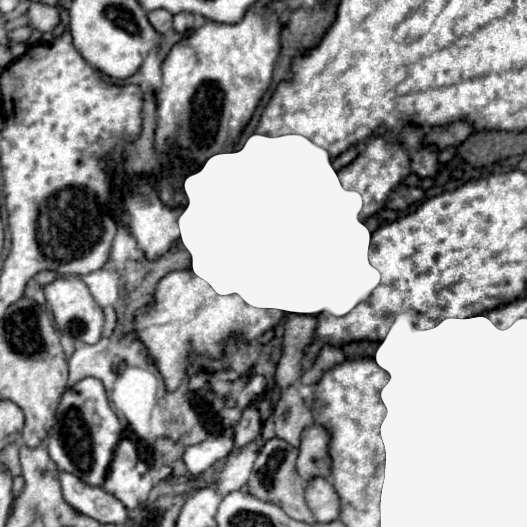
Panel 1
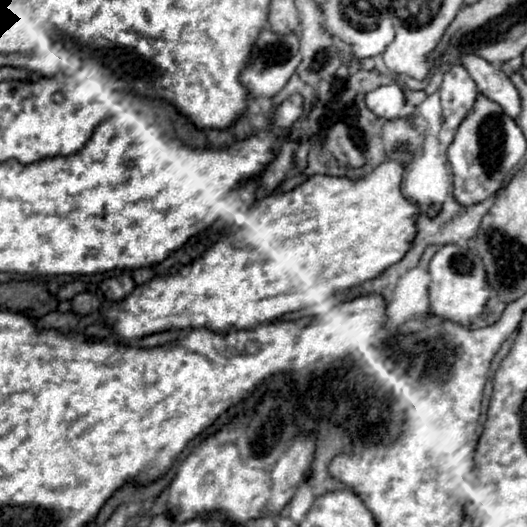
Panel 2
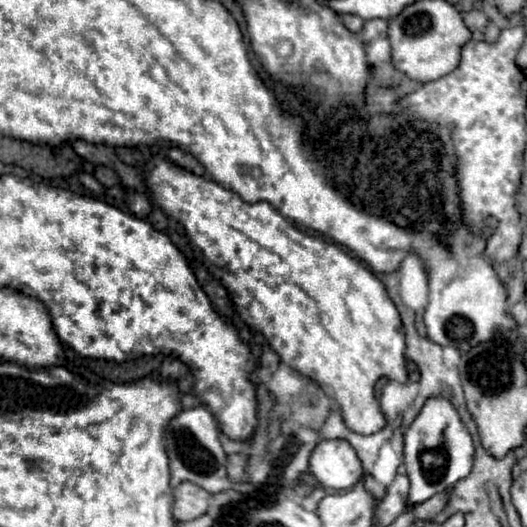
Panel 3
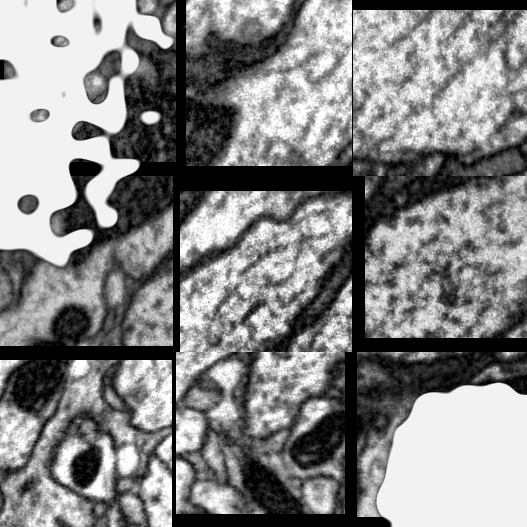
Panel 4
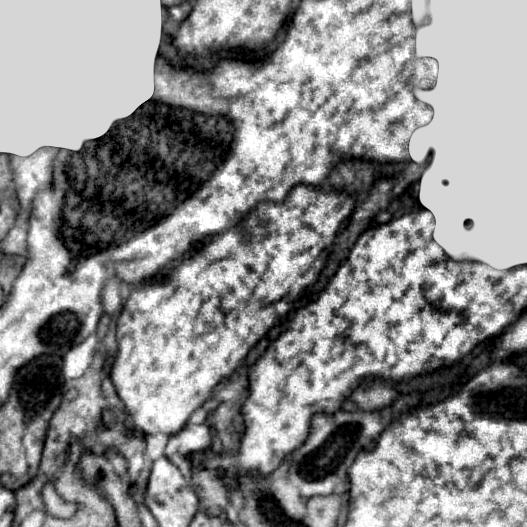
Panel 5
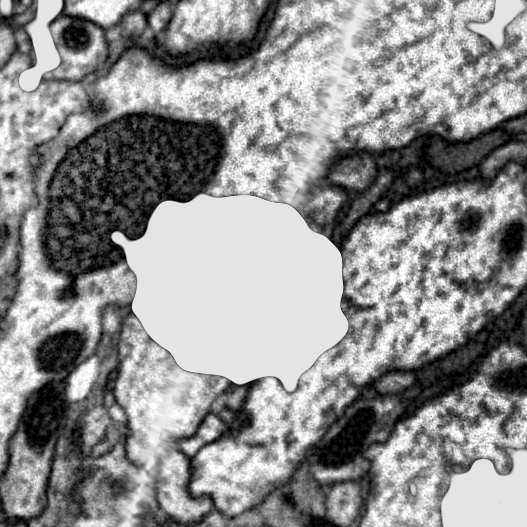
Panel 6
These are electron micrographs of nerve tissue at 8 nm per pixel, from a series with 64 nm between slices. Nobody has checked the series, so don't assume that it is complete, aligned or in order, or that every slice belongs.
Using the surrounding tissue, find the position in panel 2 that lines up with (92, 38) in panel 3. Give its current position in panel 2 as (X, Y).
(35, 419)

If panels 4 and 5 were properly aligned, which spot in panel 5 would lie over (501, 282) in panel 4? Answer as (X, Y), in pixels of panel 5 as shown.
(482, 289)

